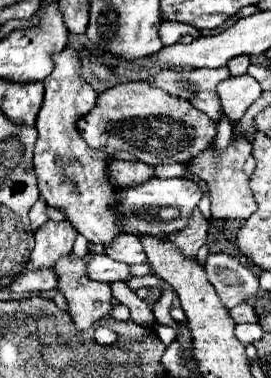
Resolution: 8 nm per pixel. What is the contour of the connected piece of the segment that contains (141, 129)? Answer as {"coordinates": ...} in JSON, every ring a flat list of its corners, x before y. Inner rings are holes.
{"coordinates":[[125,82,99,94,95,108,77,120,79,134,93,150,103,150,113,158,115,152,133,152,141,162,151,164,183,164,205,150,217,136,215,122,207,114,195,110,181,98,171,98,163,90,147,86,147,82]]}

